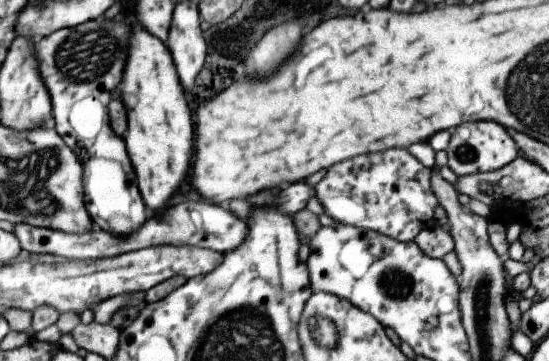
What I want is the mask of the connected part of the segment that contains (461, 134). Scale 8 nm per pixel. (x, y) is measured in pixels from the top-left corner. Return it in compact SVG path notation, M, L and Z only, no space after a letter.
M492 121L469 122L450 130L446 166L459 178L464 175L487 173L510 164L519 156L511 136L498 123Z

